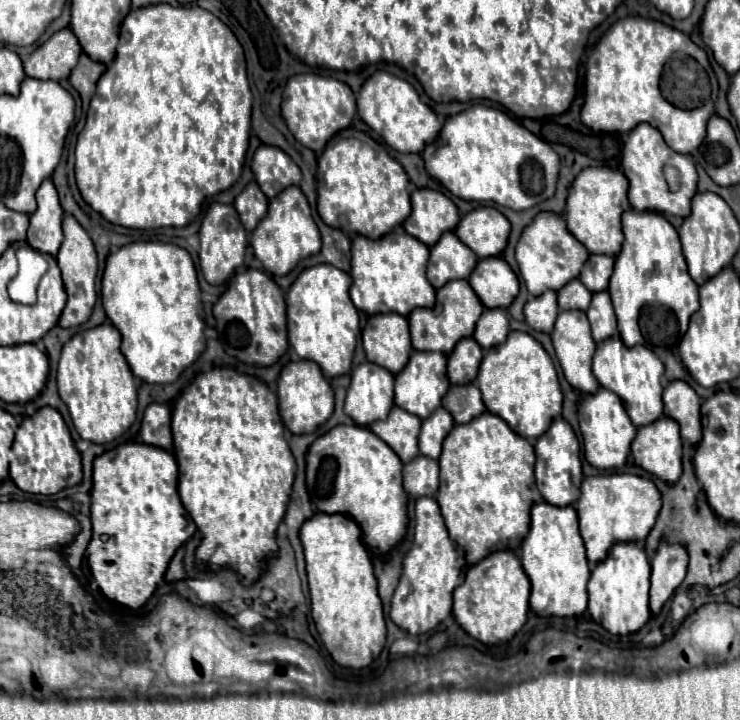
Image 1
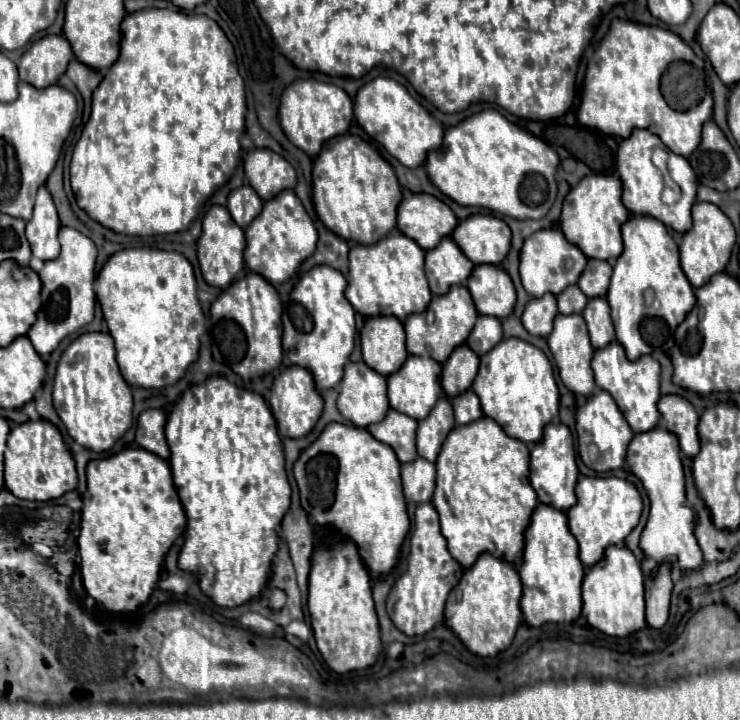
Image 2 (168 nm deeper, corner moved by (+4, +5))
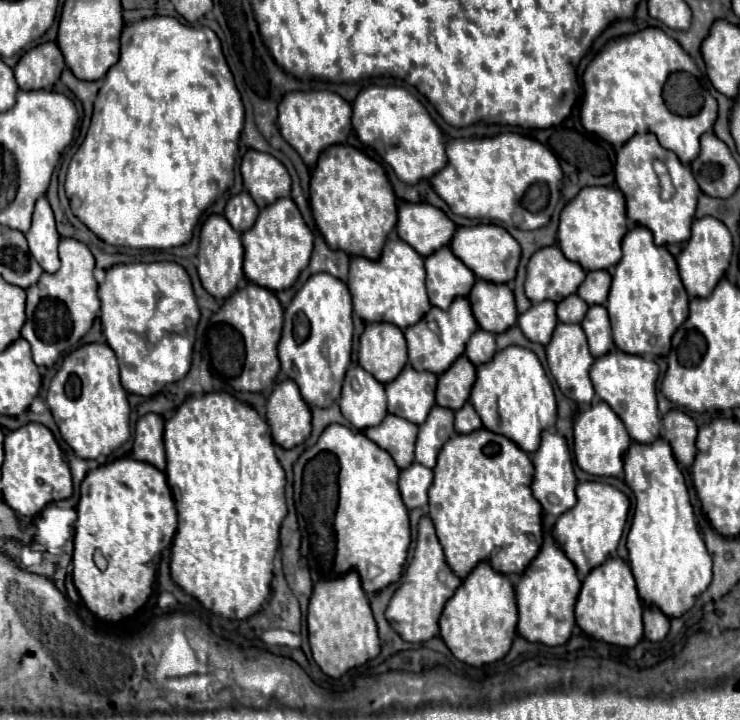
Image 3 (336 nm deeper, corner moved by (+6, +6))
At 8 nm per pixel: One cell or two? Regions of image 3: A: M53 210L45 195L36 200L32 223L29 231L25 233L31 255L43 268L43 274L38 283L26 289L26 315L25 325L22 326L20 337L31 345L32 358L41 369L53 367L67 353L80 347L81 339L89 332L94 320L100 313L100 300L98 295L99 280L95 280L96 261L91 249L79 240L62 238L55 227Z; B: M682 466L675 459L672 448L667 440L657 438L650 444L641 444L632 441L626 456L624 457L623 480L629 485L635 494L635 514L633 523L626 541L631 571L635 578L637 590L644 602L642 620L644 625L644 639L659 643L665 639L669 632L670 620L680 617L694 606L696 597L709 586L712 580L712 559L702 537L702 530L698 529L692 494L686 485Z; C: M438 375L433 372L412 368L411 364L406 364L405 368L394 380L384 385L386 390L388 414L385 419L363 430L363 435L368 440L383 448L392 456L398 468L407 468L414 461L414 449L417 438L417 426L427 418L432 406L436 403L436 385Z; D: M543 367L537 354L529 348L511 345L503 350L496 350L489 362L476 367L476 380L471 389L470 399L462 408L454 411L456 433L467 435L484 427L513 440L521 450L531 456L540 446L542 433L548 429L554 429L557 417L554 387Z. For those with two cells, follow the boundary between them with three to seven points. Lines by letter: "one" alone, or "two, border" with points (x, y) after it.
A: two, border (62, 238), (57, 247), (59, 267), (53, 272), (43, 271)
B: two, border (645, 606), (656, 605), (670, 618)
C: two, border (388, 413), (394, 413), (418, 424)
D: two, border (469, 399), (477, 413), (484, 426)

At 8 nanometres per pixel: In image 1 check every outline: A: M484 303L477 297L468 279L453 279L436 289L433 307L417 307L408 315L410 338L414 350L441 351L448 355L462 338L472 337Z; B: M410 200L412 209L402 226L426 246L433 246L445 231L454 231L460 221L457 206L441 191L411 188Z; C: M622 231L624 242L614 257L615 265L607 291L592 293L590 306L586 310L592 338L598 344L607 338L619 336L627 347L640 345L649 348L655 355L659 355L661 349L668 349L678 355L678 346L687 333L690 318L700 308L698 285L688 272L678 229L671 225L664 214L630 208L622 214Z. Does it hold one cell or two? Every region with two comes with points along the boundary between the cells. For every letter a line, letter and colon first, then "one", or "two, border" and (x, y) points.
A: one
B: one
C: two, border (608, 291), (616, 318), (618, 335)

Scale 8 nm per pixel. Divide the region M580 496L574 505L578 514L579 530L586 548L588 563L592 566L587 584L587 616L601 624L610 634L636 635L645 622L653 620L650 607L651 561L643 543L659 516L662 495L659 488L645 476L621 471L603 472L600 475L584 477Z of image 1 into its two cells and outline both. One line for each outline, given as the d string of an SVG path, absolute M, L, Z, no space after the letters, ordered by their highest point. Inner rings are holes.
M621 471L603 472L584 477L580 496L574 505L578 514L579 530L591 565L606 558L610 547L617 542L644 543L662 508L659 488L645 476Z
M617 542L606 558L593 564L587 584L587 616L601 624L610 634L636 635L645 622L653 620L650 607L651 561L642 543Z

